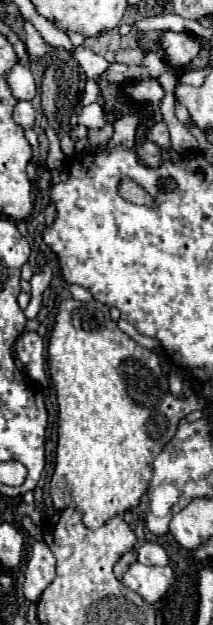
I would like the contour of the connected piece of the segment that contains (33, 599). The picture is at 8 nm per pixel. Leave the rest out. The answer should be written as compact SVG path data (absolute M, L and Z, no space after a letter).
M43 541L33 543L31 557L27 561L25 569L25 581L23 581L23 593L29 603L37 603L45 587L55 577L55 557L49 551L49 547Z

